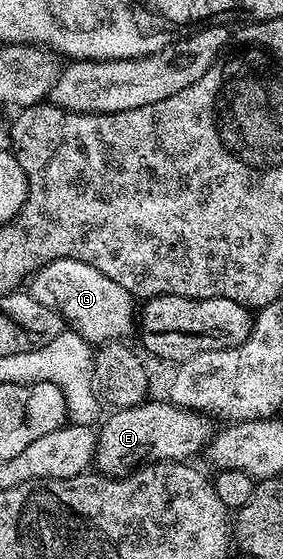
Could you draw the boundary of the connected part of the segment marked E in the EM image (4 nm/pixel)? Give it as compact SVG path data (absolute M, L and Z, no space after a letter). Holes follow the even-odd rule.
M146 401L134 407L114 410L106 414L96 432L97 447L93 450L96 470L111 479L121 479L136 471L138 467L153 461L189 461L197 450L204 448L214 434L215 427L210 418L176 407L174 403ZM210 423L210 424L209 424Z

